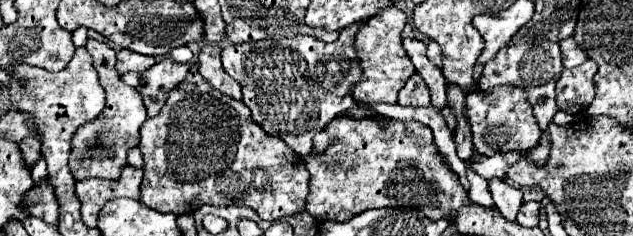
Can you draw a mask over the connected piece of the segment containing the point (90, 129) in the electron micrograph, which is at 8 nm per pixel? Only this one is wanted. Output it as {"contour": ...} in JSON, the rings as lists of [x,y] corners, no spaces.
{"contour":[[[87,39],[87,51],[93,57],[93,67],[99,73],[99,81],[107,93],[107,103],[103,113],[81,127],[73,137],[73,151],[69,157],[69,165],[75,179],[87,179],[87,177],[105,177],[105,179],[117,179],[121,169],[127,165],[127,149],[135,147],[139,143],[139,127],[147,119],[145,105],[135,87],[129,87],[121,83],[121,75],[115,69],[117,55],[115,51],[101,41]]]}

